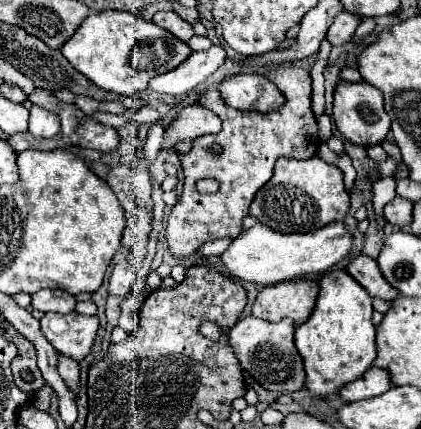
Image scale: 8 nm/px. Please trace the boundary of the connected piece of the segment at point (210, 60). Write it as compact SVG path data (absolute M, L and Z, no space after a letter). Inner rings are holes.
M212 45L205 52L189 54L189 60L185 60L185 64L179 64L179 68L173 68L173 72L155 76L149 82L149 88L165 94L185 94L207 76L211 76L223 62L225 50L221 46Z

